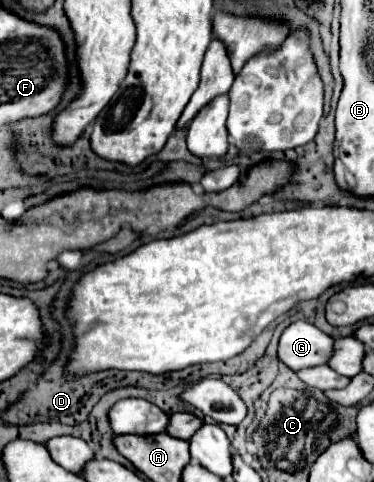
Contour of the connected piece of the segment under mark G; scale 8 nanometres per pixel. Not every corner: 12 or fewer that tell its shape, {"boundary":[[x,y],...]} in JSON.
{"boundary":[[297,320],[279,340],[293,372],[327,364],[333,338]]}

